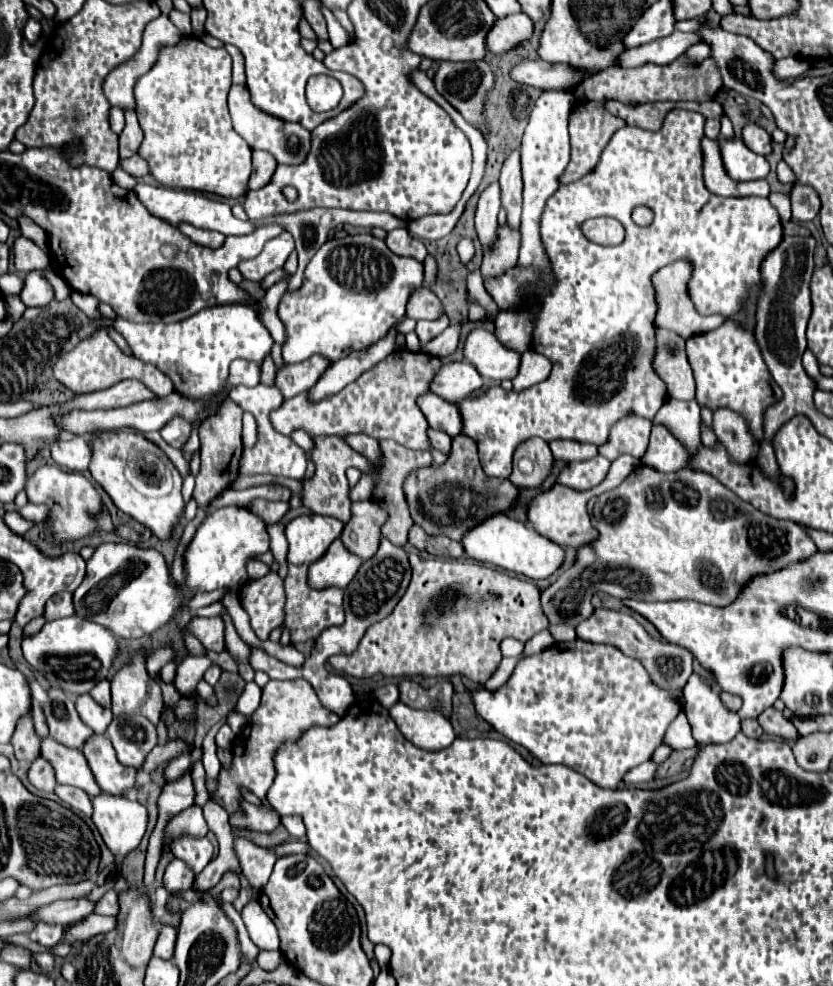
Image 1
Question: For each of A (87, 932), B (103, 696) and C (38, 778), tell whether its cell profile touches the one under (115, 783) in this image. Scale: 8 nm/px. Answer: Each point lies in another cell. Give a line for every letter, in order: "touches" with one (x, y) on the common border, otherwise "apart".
A: apart
B: apart
C: apart

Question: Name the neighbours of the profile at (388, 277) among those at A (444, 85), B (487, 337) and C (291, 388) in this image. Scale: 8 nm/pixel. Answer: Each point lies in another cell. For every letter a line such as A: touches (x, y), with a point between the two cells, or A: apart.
A: apart
B: apart
C: touches (310, 357)

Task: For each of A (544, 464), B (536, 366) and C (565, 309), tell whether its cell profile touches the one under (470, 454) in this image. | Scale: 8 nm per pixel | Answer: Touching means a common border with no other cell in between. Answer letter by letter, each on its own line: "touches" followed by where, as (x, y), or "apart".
A: touches (513, 483)
B: apart
C: touches (479, 458)

